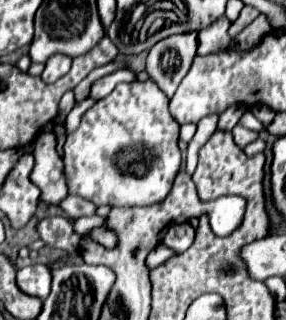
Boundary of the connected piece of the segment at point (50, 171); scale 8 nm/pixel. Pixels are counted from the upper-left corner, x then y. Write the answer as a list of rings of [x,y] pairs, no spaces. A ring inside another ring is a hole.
[[[53,132],[39,134],[35,140],[35,168],[31,172],[31,182],[41,190],[41,202],[59,204],[69,192],[65,182],[65,168],[57,152],[57,140]]]

